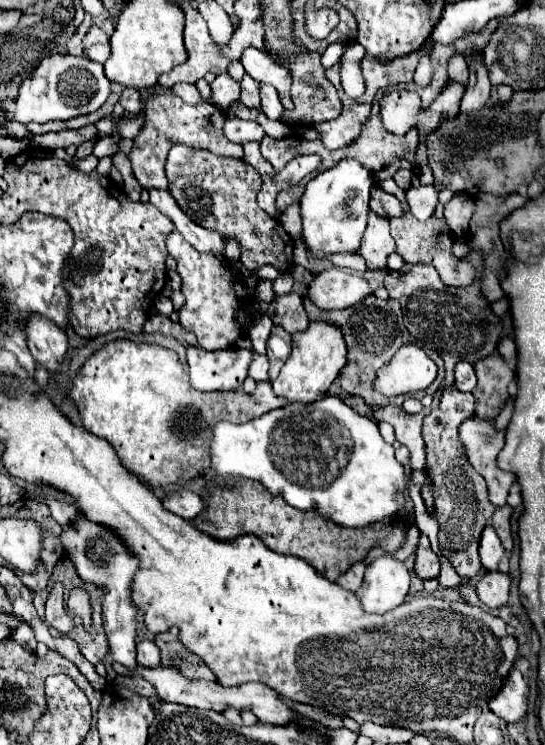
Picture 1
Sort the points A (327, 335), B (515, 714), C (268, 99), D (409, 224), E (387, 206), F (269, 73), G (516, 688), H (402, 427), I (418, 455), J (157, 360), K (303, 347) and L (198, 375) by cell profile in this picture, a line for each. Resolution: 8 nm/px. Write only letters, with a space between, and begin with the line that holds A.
A K
B G
C
D
E
F
H I
J
L

